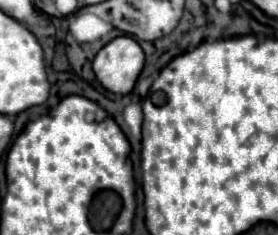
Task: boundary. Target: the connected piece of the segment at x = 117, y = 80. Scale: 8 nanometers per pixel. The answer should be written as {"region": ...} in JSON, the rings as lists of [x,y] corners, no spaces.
{"region":[[[118,36],[96,54],[92,68],[106,90],[128,94],[144,68],[144,50],[132,36]]]}

